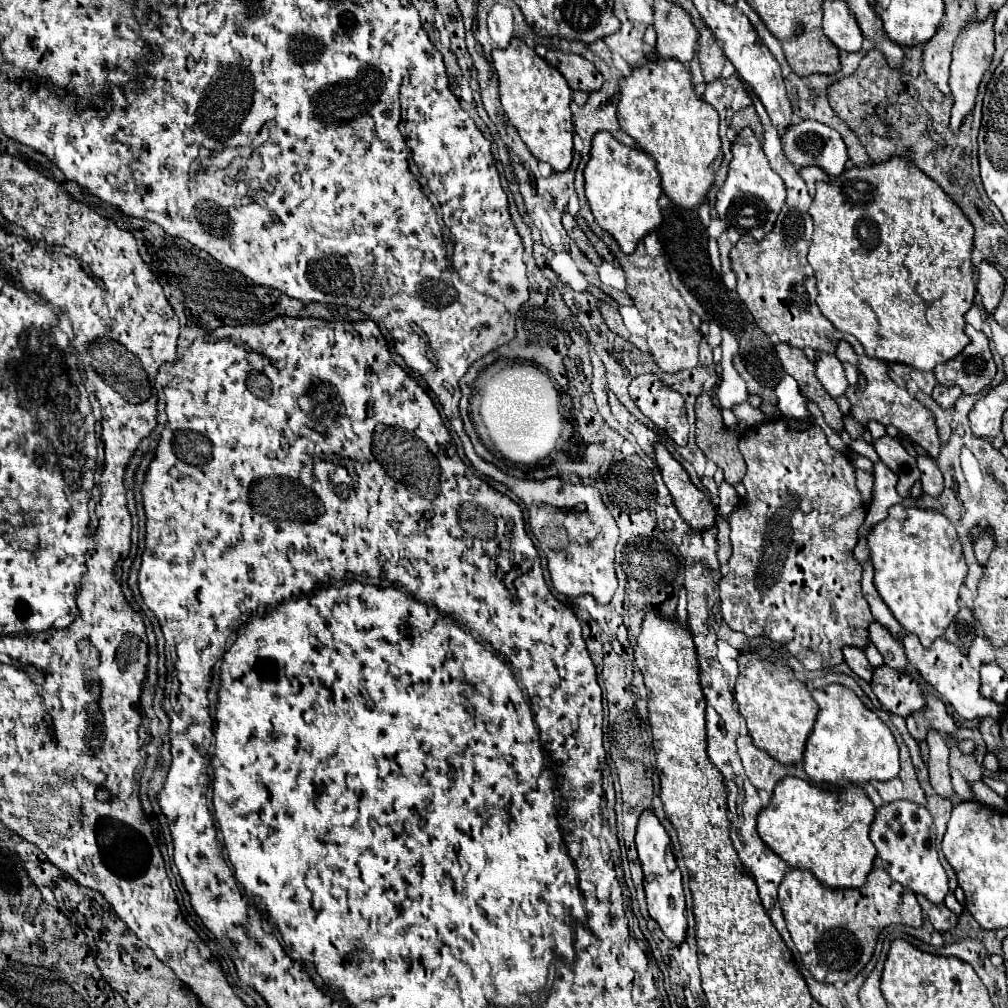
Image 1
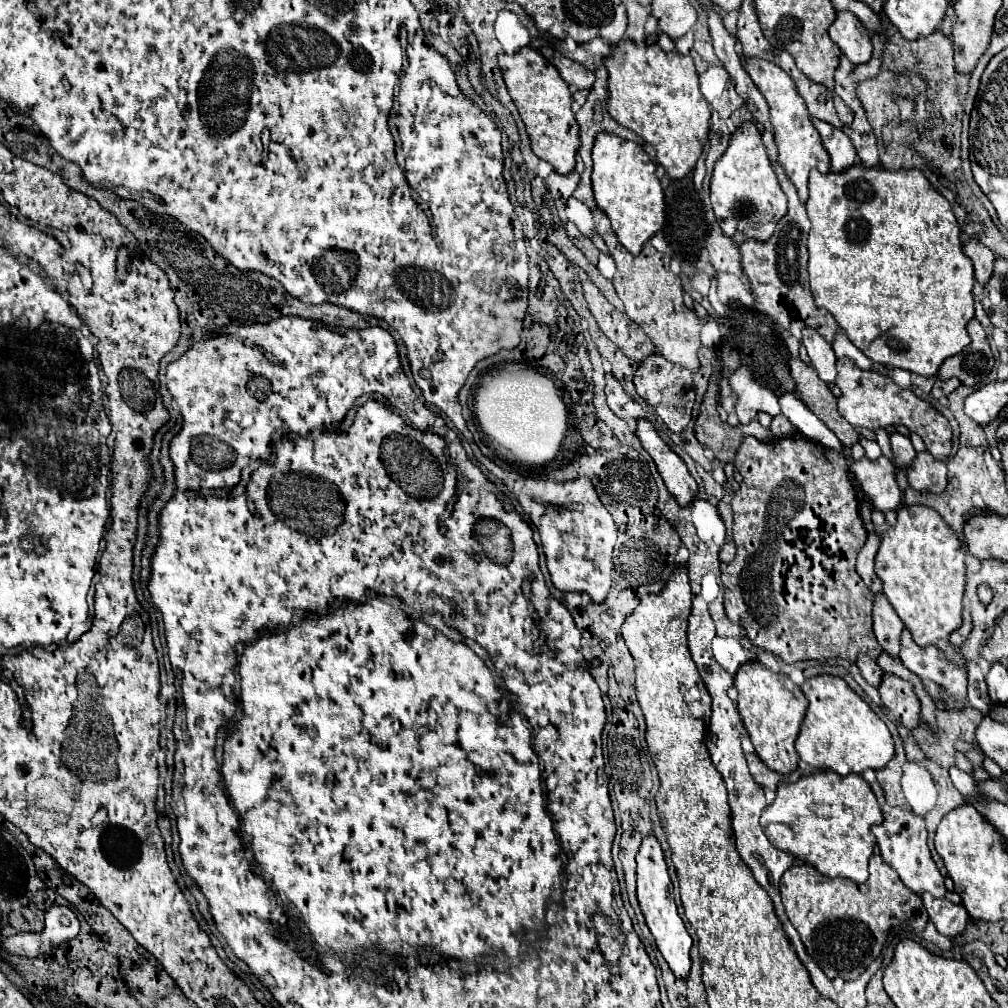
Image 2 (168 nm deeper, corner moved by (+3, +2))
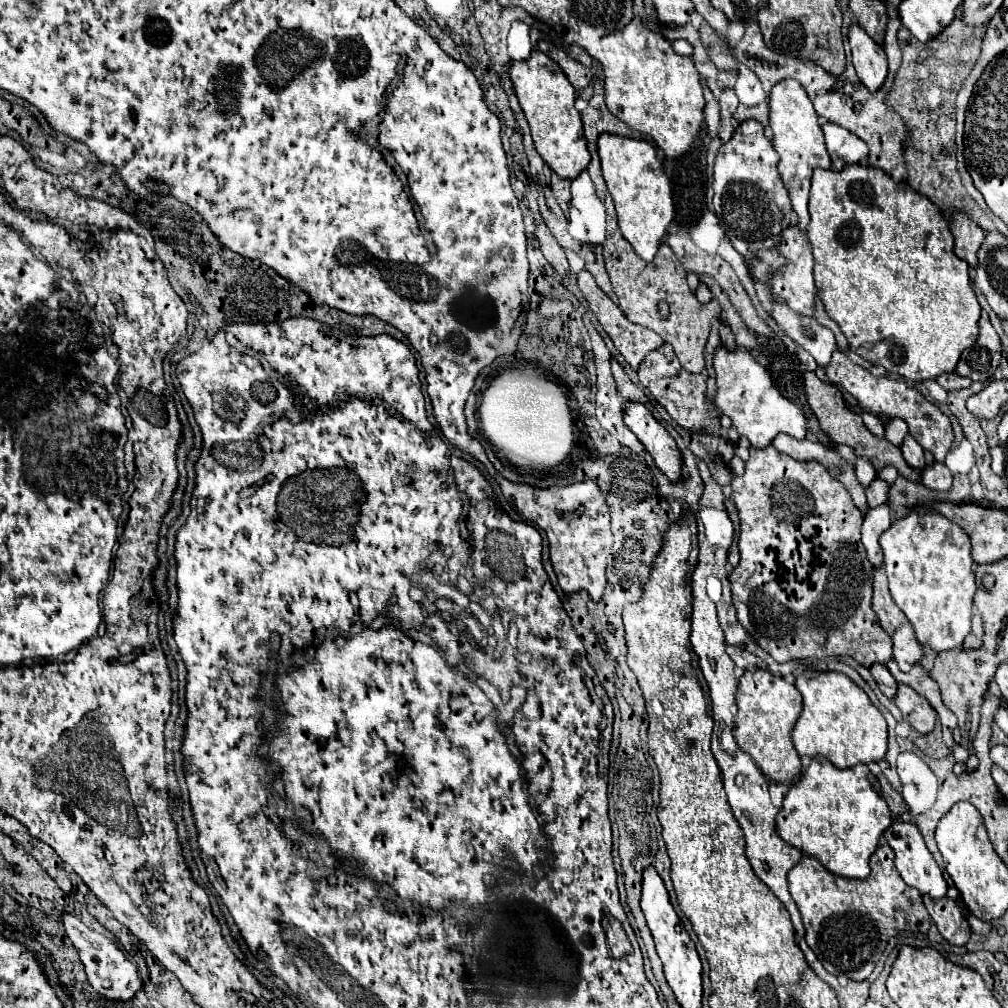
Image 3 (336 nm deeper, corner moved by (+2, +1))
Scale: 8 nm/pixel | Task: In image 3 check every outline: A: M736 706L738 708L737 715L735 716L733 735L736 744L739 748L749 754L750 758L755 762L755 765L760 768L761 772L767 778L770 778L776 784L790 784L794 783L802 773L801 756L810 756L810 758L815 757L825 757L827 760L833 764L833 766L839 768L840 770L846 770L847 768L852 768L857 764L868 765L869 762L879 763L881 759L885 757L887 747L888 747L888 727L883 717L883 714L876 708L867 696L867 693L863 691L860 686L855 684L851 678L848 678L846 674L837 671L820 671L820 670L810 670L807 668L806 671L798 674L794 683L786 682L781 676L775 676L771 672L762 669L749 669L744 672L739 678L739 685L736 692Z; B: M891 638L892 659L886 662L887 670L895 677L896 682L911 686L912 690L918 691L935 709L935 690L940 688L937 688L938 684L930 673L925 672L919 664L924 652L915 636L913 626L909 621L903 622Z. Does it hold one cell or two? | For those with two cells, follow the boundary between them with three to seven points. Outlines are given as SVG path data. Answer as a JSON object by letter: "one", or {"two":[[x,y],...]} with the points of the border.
{"A":{"two":[[794,683],[800,694],[802,706],[790,737],[792,746],[800,756]]},"B":{"two":[[893,658],[902,671],[906,671],[915,663],[918,663]]}}

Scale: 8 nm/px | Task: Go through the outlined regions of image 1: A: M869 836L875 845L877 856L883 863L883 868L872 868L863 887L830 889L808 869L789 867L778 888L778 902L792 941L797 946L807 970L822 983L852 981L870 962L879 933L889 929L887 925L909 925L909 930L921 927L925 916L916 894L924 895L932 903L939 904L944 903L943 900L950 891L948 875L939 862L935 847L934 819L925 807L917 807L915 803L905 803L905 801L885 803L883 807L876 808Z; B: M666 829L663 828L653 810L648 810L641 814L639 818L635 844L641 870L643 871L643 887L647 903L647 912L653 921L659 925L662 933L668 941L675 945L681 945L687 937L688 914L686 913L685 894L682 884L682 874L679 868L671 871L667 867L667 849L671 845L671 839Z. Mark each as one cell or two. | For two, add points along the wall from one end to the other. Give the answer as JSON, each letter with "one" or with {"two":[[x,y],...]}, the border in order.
{"A":{"two":[[884,868],[896,882],[916,893]]},"B":"one"}

